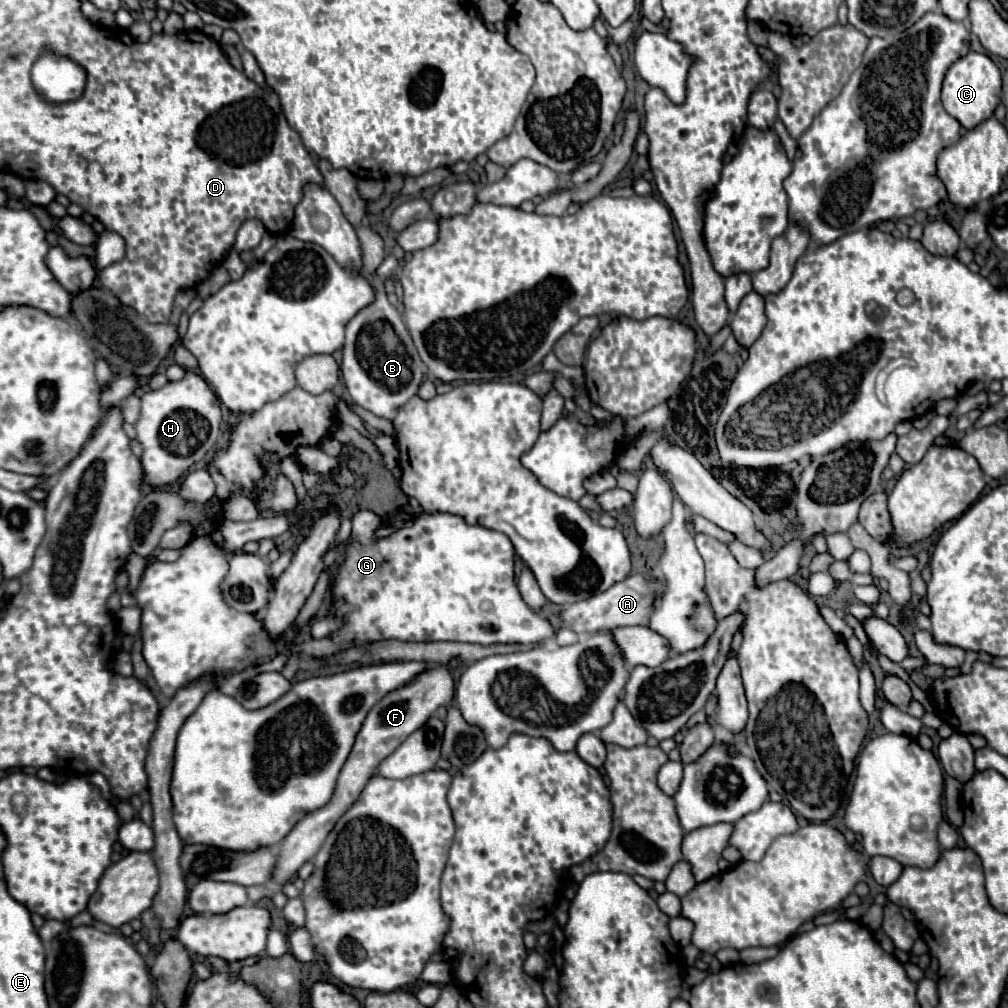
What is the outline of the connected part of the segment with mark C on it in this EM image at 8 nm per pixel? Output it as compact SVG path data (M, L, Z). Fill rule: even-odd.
M970 51L966 57L960 57L958 61L954 61L950 65L950 69L946 71L946 75L944 75L944 83L942 83L942 105L966 129L972 129L978 123L982 123L988 117L992 117L996 105L1000 103L1000 97L998 95L1002 95L1000 69L984 53Z

